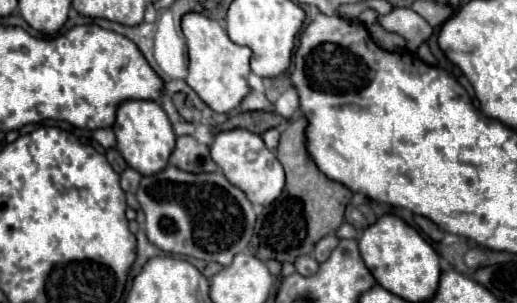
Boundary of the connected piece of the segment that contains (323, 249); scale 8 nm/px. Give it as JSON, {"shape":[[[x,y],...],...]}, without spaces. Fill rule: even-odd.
{"shape":[[[326,235],[326,237],[314,247],[314,259],[320,261],[320,263],[324,263],[324,261],[330,257],[330,253],[332,253],[332,249],[334,249],[336,245],[338,245],[338,237]]]}

